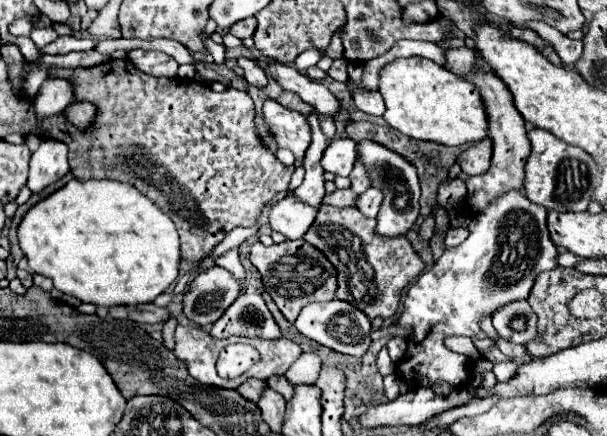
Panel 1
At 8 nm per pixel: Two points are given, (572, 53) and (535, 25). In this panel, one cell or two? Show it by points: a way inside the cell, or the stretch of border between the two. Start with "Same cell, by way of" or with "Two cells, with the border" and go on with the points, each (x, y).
Same cell, by way of (562, 49)

